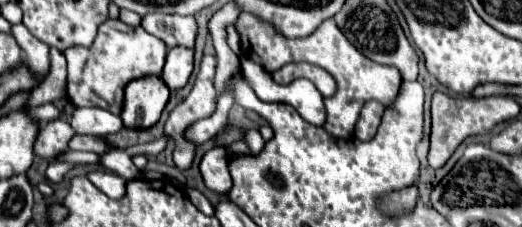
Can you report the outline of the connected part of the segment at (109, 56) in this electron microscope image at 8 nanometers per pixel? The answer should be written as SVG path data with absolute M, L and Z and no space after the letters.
M107 20L99 26L99 34L95 38L95 42L85 48L85 46L71 46L69 50L63 52L67 58L67 66L69 66L69 74L67 74L67 94L71 98L71 102L75 106L99 106L109 110L111 114L121 114L123 108L123 94L125 94L125 86L141 76L149 76L149 74L161 74L161 68L165 64L165 54L167 54L167 46L165 42L161 42L157 36L149 34L143 30L143 26L125 26L119 20Z

